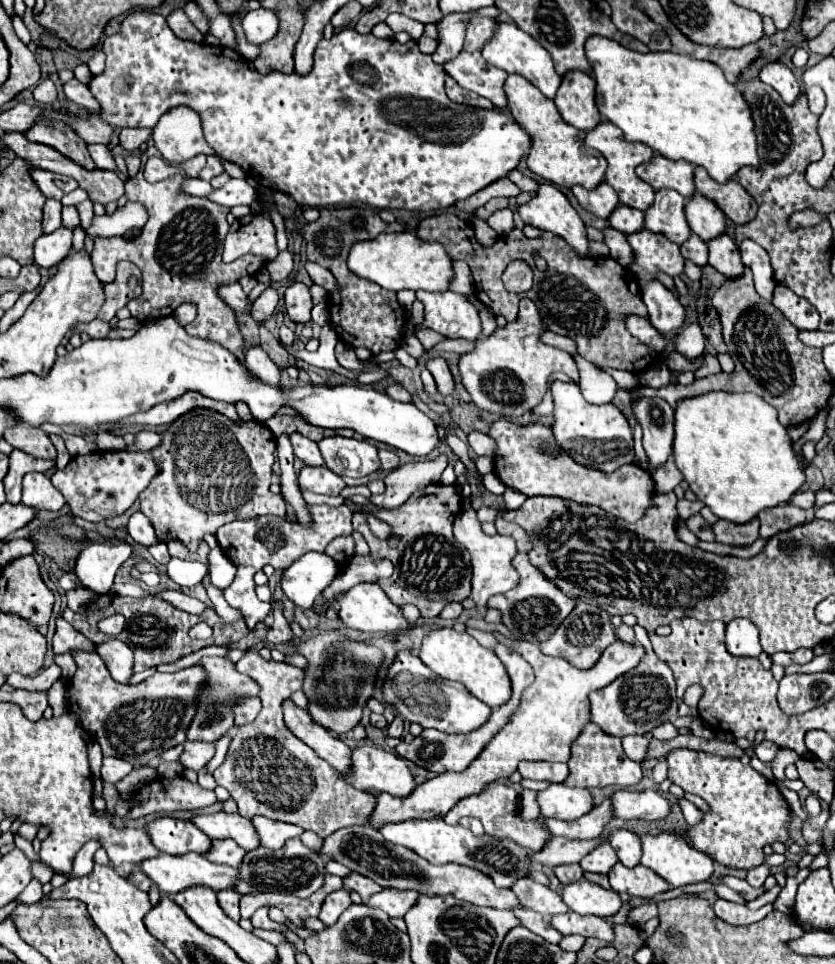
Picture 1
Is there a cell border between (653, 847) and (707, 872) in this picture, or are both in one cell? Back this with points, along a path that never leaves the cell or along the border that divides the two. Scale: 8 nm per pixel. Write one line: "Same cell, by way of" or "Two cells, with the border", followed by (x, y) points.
Same cell, by way of (690, 868)

